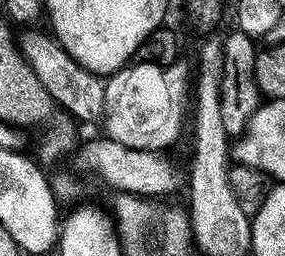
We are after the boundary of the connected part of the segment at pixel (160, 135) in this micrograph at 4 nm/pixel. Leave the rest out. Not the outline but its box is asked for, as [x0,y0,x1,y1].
[102,62,190,152]

